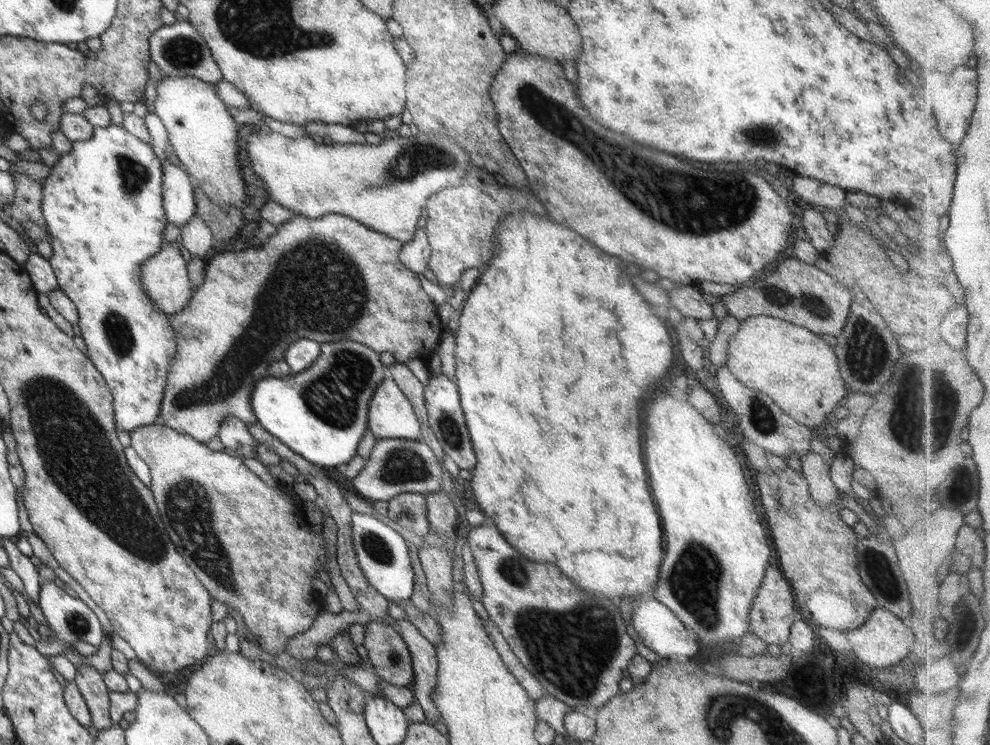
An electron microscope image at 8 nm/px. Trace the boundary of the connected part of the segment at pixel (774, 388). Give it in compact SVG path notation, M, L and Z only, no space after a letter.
M771 316L746 317L739 323L738 331L731 337L726 350L724 366L731 372L731 376L746 388L769 396L797 424L820 429L827 416L836 408L837 402L849 393L841 381L832 347L810 330Z

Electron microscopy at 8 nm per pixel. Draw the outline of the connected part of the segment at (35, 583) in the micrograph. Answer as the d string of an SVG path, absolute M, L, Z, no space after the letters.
M3 539L3 541L9 559L8 567L12 568L13 572L22 580L25 600L29 599L37 605L41 583L38 569L29 561L29 557L21 553L13 543L8 539Z

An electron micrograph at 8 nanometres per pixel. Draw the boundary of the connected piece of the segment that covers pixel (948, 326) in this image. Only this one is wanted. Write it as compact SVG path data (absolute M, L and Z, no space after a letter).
M957 303L944 317L936 338L942 338L953 348L965 352L967 350L967 328L970 314L966 303Z

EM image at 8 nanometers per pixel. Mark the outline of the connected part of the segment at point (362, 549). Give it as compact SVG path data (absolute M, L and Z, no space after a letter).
M353 512L350 518L351 538L358 567L369 584L388 601L408 599L413 592L414 576L407 547L402 535L379 521L378 516Z

